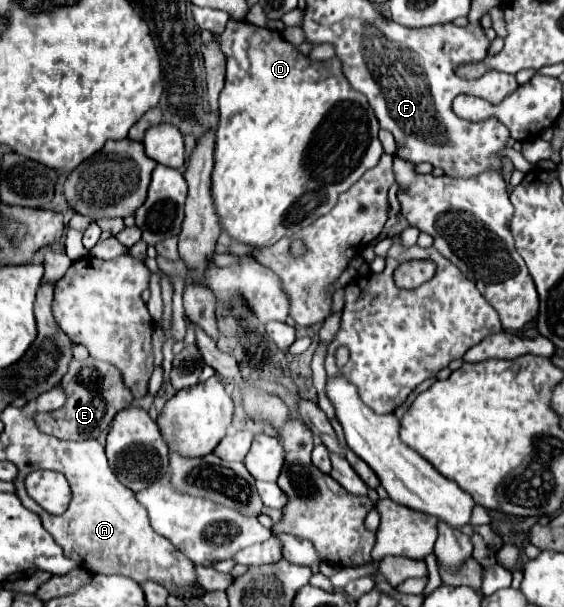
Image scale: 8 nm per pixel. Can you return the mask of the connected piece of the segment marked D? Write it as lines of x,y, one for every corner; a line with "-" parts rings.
229,19
225,31
219,35
219,47
227,59
227,77
225,77
225,89
221,91
221,97
219,97
219,129
217,129
217,143
215,143
215,169
213,169
213,201
215,201
217,215
221,219
221,225
235,241
241,241
241,243
247,243
253,247
269,247
269,245
277,243
281,237
285,237
285,235
291,237
293,233
297,233
303,227
317,221
321,215
329,213
335,207
337,197
343,191
347,191
367,169
371,169
379,161
379,157
383,155
381,141
377,139
379,123
377,123
377,117
375,117
373,109
369,107
365,95
355,91
349,85
349,81
345,79
345,75
341,71
341,61
337,57
327,59
327,61
313,61
307,55
303,55
295,45
285,41
279,33
275,33
267,27
251,25
249,21
235,21
235,19

